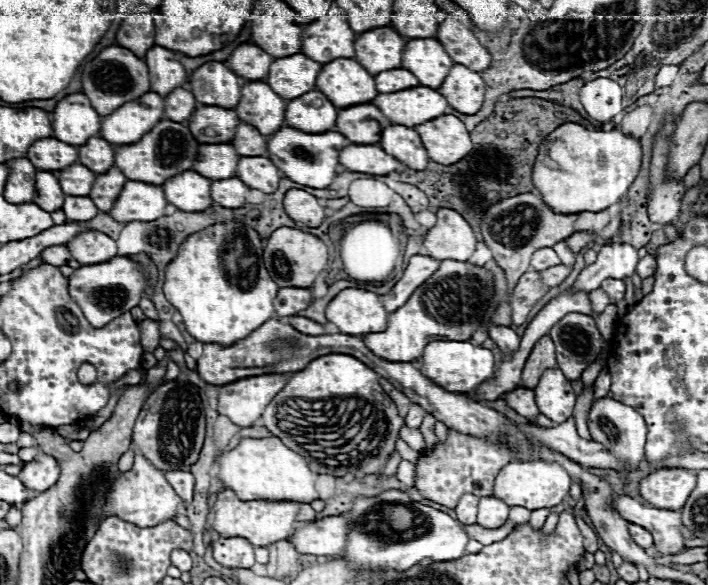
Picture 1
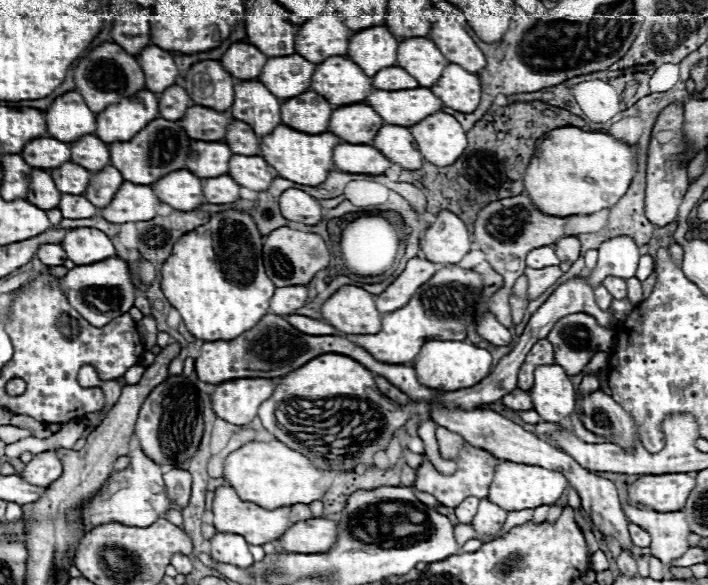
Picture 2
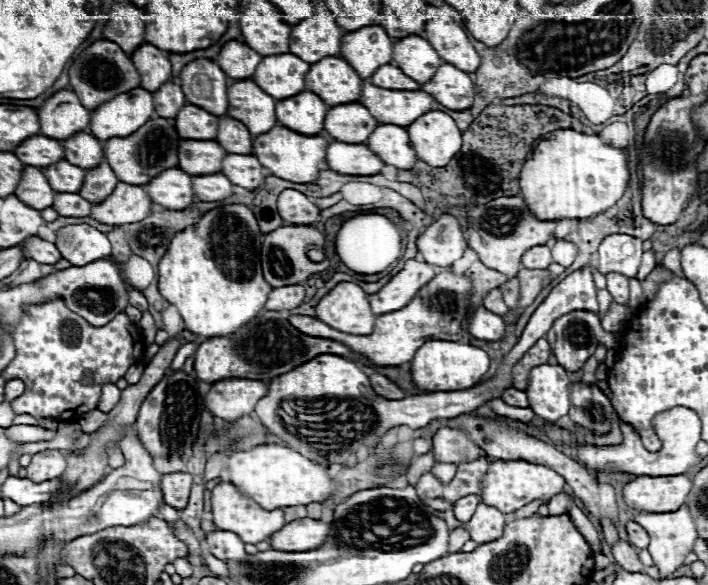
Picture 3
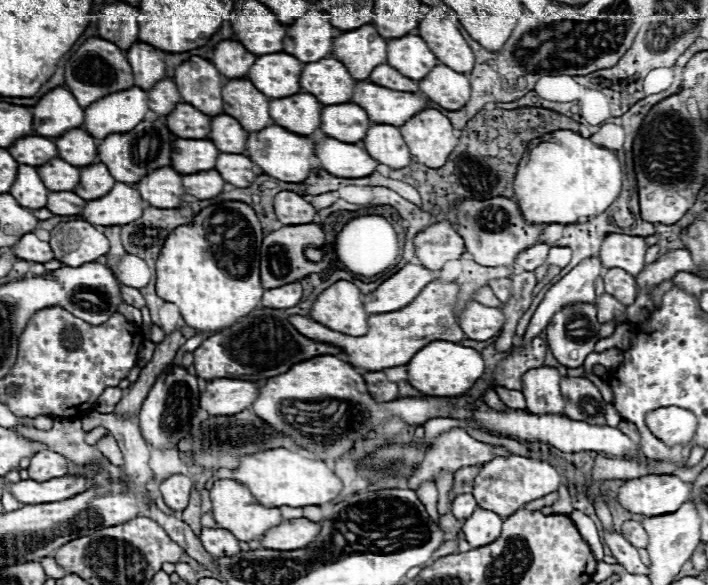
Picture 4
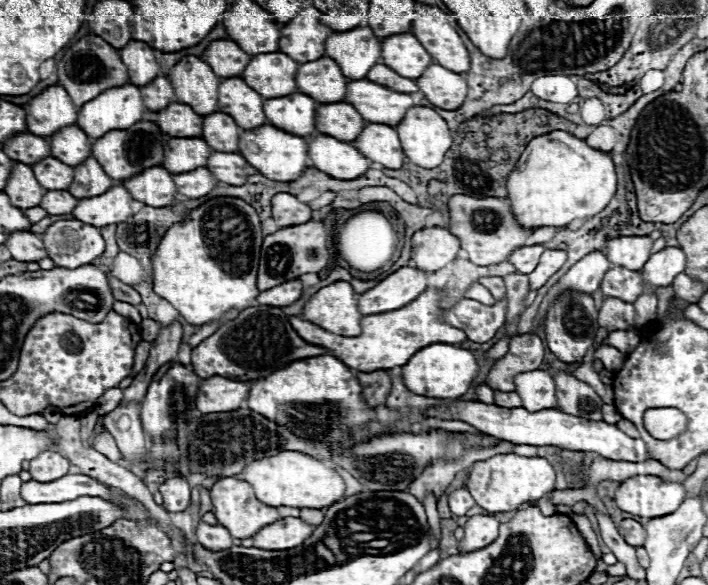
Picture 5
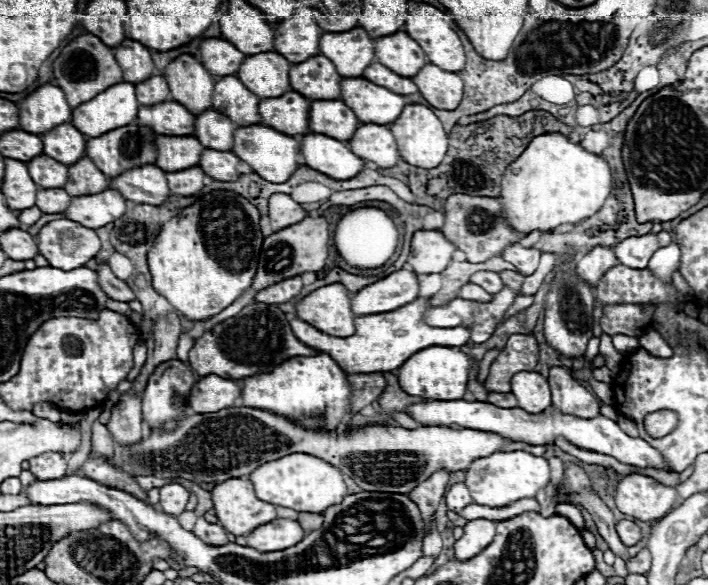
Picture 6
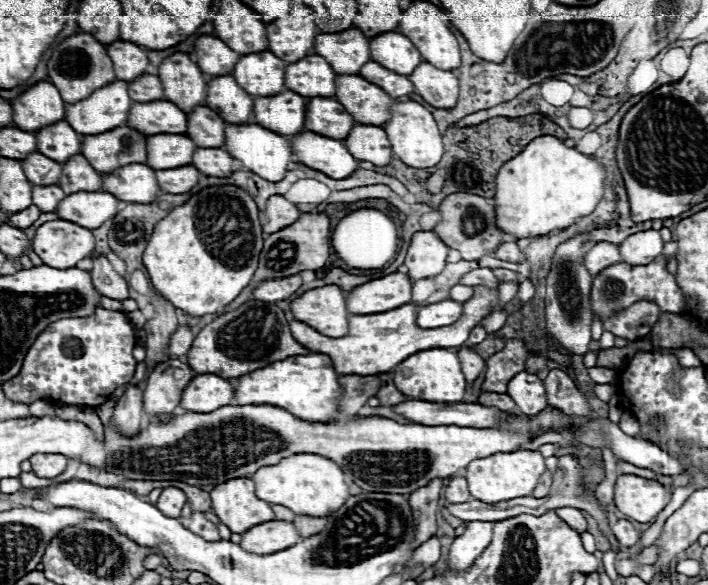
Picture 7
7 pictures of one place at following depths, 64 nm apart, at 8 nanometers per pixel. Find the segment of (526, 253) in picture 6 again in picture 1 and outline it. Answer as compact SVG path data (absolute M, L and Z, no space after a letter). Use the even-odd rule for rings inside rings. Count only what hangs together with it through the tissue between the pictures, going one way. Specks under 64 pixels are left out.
M540 248L530 258L530 266L534 270L544 270L544 268L550 268L550 266L556 266L556 264L560 264L560 258L552 248Z

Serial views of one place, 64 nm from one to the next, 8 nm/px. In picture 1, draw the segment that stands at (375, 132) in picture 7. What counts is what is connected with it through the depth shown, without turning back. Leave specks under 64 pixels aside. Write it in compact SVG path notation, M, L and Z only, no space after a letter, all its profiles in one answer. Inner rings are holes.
M400 124L386 126L380 134L378 144L380 148L384 148L384 152L396 156L396 160L400 160L404 166L412 170L426 168L430 162L422 146L422 140L414 128L406 128Z

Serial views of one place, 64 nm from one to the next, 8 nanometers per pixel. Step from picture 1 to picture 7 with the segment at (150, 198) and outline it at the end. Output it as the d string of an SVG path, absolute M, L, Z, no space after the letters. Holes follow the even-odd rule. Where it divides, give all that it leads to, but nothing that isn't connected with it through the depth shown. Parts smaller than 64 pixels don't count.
M76 192L60 200L56 216L60 220L68 220L80 224L82 228L94 230L108 218L116 216L116 204L118 200L108 192Z

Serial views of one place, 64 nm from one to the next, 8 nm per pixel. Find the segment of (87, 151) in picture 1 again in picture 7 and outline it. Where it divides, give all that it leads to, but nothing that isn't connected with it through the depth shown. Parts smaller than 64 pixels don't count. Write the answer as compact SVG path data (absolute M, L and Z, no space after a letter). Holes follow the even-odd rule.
M66 120L48 124L34 134L38 152L56 162L66 162L74 154L80 154L80 134L76 134Z

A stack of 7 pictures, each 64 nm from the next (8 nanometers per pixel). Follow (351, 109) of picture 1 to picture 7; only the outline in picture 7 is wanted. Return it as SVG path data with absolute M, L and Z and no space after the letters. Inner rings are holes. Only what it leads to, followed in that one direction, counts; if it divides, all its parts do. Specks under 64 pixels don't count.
M320 96L308 100L304 118L304 128L308 132L320 132L322 136L336 136L336 140L344 140L352 126L354 120L348 112L344 112L340 102Z

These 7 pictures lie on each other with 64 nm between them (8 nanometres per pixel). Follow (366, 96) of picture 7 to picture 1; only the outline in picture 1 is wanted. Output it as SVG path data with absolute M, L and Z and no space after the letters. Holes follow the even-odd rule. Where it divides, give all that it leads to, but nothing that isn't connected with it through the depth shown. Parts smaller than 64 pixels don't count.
M414 86L390 94L380 92L372 100L372 104L376 104L392 124L400 124L408 128L438 118L446 114L446 108L450 108L442 94L426 86Z

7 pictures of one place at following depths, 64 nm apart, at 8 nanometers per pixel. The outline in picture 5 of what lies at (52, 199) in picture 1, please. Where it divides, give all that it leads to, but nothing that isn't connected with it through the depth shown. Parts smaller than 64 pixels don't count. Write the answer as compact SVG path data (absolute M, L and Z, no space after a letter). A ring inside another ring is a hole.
M12 162L12 172L8 178L8 184L4 188L4 192L8 194L10 202L16 208L34 208L40 204L42 194L46 192L34 178L34 172L28 164L16 164Z

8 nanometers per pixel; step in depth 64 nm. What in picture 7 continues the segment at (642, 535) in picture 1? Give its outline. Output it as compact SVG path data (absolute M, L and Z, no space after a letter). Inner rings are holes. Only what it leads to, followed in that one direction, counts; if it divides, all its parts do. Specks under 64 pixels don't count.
M618 520L618 522L612 526L612 532L614 532L616 540L620 542L620 546L624 546L624 548L634 546L634 544L638 542L638 538L640 538L640 534L636 532L636 528L634 528L628 520Z

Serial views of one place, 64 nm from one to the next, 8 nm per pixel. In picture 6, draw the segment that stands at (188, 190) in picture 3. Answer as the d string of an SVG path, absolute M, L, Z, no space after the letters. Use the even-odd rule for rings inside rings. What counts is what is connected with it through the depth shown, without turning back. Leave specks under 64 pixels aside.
M154 164L130 168L116 178L110 178L110 188L118 190L126 200L136 204L152 204L160 206L170 196L164 170L156 168Z

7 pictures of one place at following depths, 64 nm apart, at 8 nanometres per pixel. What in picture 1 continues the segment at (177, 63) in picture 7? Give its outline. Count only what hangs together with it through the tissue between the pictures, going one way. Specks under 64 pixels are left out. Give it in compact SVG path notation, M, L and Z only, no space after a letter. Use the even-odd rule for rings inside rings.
M206 62L188 78L188 90L202 106L234 108L240 100L238 76L222 62Z

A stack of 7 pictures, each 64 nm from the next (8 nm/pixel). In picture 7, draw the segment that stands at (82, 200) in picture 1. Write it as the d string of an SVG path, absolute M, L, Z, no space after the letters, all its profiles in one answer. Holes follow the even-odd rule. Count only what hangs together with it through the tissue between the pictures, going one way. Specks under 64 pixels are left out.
M54 184L54 186L34 186L32 188L32 202L42 210L42 212L54 212L58 202L66 194Z

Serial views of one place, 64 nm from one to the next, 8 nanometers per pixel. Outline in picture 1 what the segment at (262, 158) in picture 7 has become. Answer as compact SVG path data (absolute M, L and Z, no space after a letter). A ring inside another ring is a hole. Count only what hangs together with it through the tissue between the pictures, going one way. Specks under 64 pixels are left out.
M282 126L278 132L268 136L266 150L268 150L268 158L276 164L276 168L280 168L280 172L292 182L310 188L328 188L328 184L332 184L338 172L338 152L340 148L344 148L344 144L350 144L350 140L338 132L308 134L296 128Z

